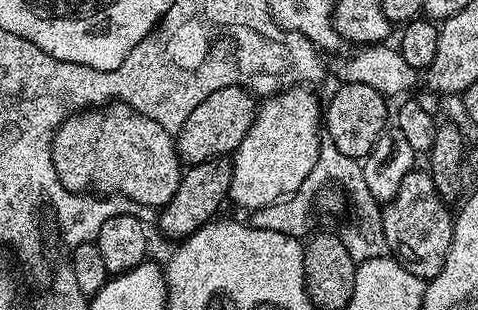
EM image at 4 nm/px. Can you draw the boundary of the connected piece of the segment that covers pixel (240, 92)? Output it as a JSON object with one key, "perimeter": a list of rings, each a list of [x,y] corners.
{"perimeter":[[[226,87],[209,93],[209,97],[205,97],[205,101],[201,101],[201,105],[197,105],[189,117],[185,117],[174,136],[175,150],[178,151],[180,160],[184,164],[194,165],[201,161],[227,157],[235,152],[255,120],[257,103],[251,98],[252,92],[246,87]]]}

